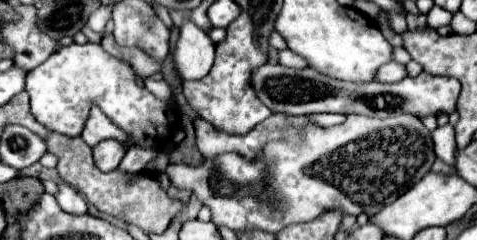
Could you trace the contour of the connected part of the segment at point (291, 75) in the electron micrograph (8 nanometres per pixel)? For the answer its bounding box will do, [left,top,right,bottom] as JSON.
[253,64,461,118]

